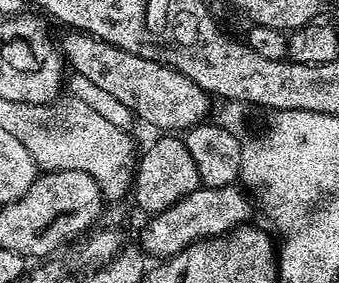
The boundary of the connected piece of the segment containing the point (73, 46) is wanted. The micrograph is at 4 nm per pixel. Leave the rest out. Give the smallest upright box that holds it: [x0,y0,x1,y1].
[59,31,210,131]

